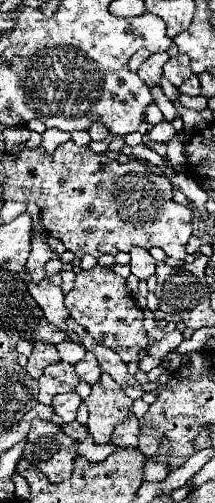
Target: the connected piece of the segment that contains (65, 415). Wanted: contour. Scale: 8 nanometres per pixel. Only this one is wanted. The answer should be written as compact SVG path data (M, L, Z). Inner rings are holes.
M70 391L70 393L60 393L54 397L54 413L60 417L62 423L70 423L70 421L76 421L76 411L78 407L82 405L82 399Z

